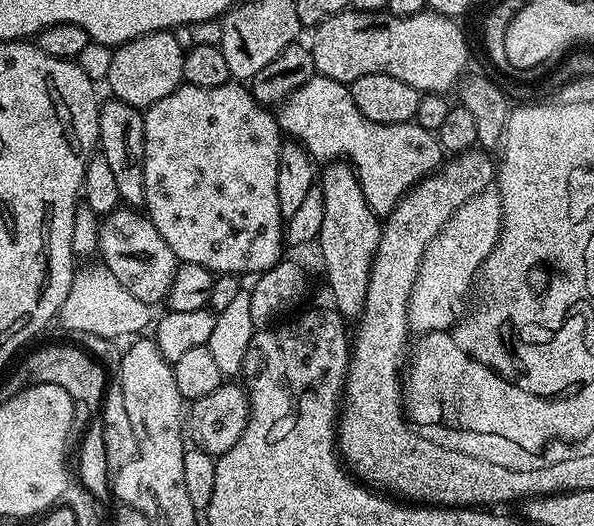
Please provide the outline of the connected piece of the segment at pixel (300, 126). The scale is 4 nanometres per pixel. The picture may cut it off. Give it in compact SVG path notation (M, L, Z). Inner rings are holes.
M321 75L308 79L304 87L292 91L292 95L288 95L288 99L277 106L276 116L279 130L287 138L302 144L315 162L329 163L345 159L358 176L358 182L364 191L364 199L368 199L368 207L372 207L372 211L379 219L390 214L402 197L420 184L425 177L435 172L444 161L442 145L431 130L420 127L415 120L389 125L368 119L360 111L360 107L356 107L356 99L352 99L349 84L345 81L328 79Z

